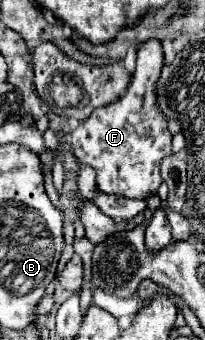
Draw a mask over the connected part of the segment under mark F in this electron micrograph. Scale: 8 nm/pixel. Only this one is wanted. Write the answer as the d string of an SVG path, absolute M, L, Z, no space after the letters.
M148 40L138 50L136 72L128 84L126 94L104 106L96 108L72 134L72 154L80 164L88 164L96 170L98 190L104 194L122 194L128 198L148 198L158 192L160 160L172 152L172 134L168 130L166 116L156 108L156 80L164 66L162 44Z

